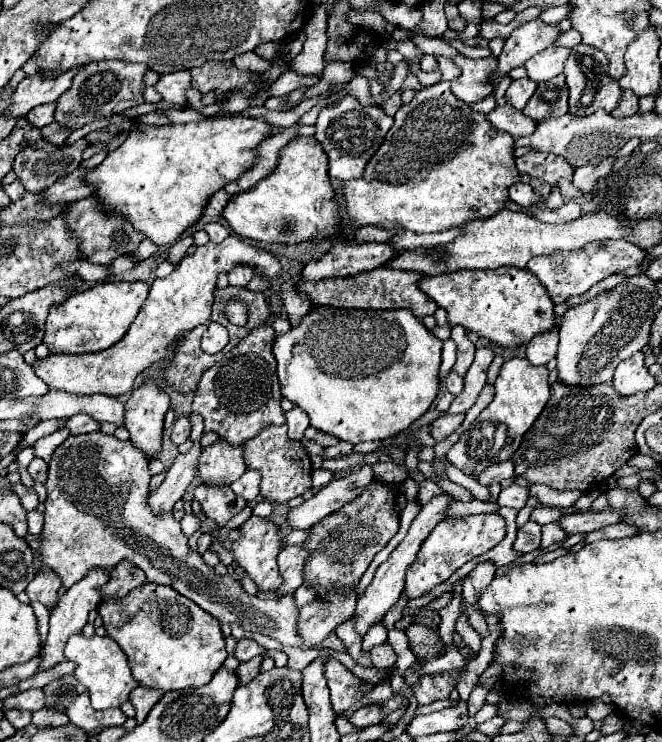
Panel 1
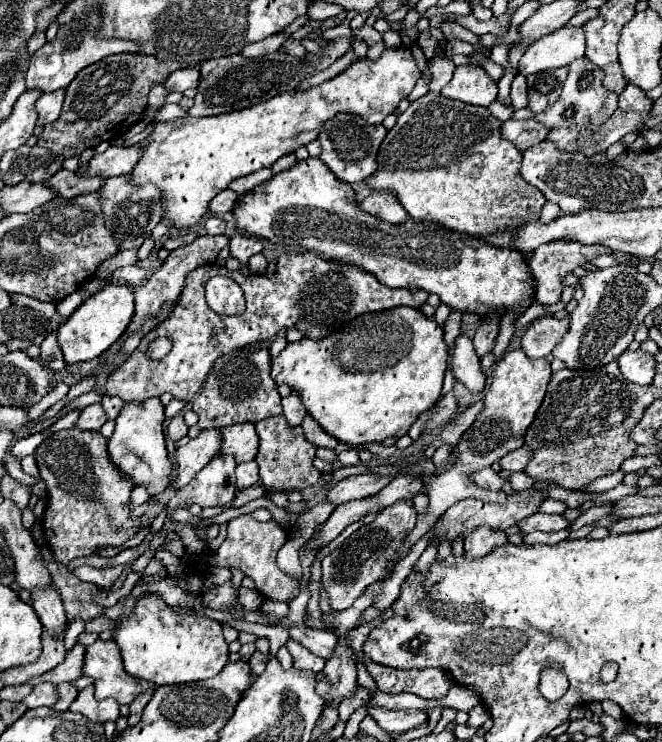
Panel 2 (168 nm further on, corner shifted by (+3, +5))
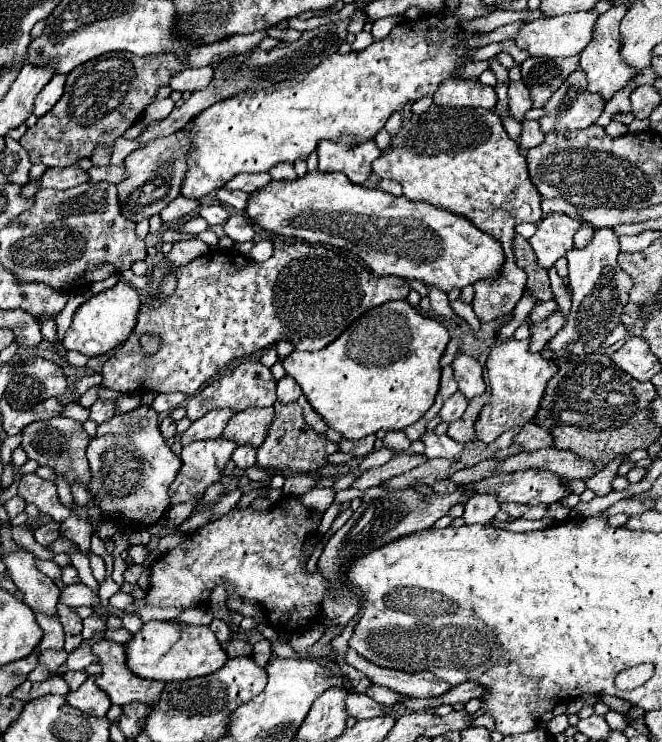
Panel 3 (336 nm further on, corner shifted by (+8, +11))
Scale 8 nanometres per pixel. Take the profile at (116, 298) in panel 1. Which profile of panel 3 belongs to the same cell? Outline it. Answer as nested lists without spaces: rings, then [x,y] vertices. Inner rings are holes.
[[[119,280],[113,288],[103,290],[101,294],[89,298],[85,304],[81,304],[77,308],[77,312],[73,314],[73,322],[71,322],[69,330],[65,332],[63,346],[67,350],[81,352],[87,358],[111,352],[113,348],[121,346],[133,334],[133,328],[137,324],[139,306],[141,306],[139,292],[131,284]]]

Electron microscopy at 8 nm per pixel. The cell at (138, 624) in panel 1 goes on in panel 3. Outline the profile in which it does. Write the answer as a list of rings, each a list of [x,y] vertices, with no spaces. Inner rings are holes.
[[[151,620],[143,624],[143,630],[133,636],[127,644],[127,664],[129,668],[141,676],[161,682],[179,682],[197,676],[209,676],[225,666],[229,656],[225,654],[223,646],[209,630],[209,626],[187,626],[175,620],[159,622]]]

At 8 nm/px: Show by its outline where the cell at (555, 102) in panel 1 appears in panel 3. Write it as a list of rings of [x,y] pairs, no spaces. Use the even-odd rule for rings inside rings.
[[[531,56],[521,64],[525,86],[531,90],[535,108],[543,108],[551,94],[579,68],[579,56],[569,58],[545,58]]]

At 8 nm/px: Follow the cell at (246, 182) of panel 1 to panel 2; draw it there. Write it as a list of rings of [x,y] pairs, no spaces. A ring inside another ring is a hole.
[[[262,168],[262,170],[254,172],[254,174],[248,174],[248,176],[242,176],[242,178],[232,180],[228,188],[242,196],[242,194],[254,190],[258,184],[262,184],[262,182],[266,182],[266,180],[270,180],[270,178],[272,178],[272,168]]]

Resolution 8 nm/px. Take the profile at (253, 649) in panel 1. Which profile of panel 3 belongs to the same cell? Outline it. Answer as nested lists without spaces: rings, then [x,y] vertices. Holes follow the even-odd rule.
[[[235,638],[235,640],[229,640],[227,646],[225,646],[225,652],[229,654],[229,658],[237,658],[237,656],[251,656],[253,652],[253,646],[241,638]]]

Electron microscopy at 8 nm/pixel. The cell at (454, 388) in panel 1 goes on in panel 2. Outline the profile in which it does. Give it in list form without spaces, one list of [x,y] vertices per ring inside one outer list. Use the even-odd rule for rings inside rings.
[[[454,382],[454,398],[456,398],[456,402],[458,402],[458,406],[460,406],[460,410],[462,408],[466,408],[466,406],[470,406],[470,402],[472,402],[472,392],[462,384],[462,382]]]

